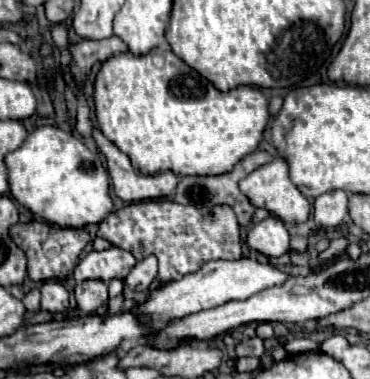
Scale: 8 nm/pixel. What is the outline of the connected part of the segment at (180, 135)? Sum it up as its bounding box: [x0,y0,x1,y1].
[94,48,268,176]

